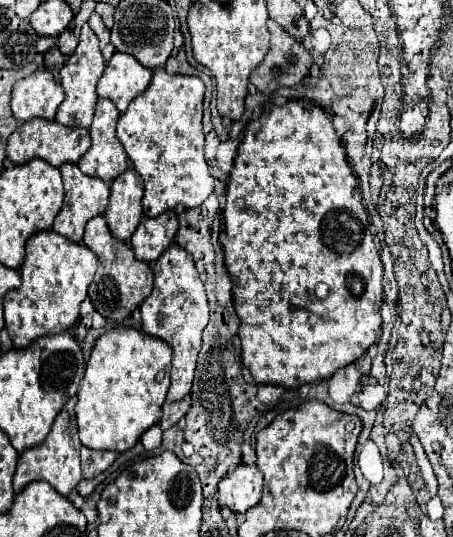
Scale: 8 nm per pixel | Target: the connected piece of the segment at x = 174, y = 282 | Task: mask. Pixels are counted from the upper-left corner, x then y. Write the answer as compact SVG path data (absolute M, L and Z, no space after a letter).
M171 244L153 264L153 274L155 274L153 292L139 306L141 324L145 334L161 338L173 348L171 386L167 392L167 400L173 402L185 398L191 392L195 362L201 348L201 332L209 322L209 304L203 282L199 280L199 274L195 270L193 256L185 248Z

